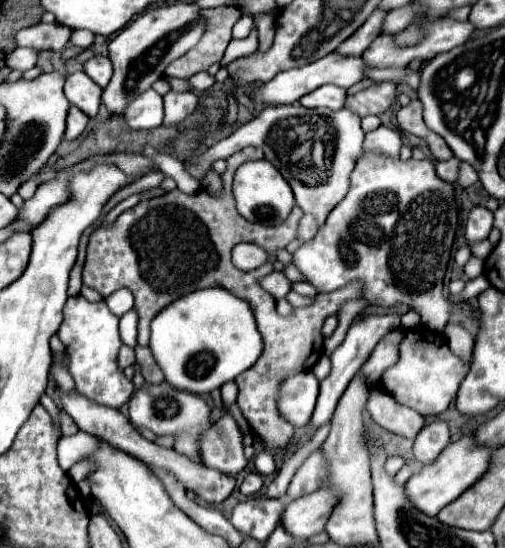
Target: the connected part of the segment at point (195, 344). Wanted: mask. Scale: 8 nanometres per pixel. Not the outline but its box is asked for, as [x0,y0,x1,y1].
[150,287,262,395]

